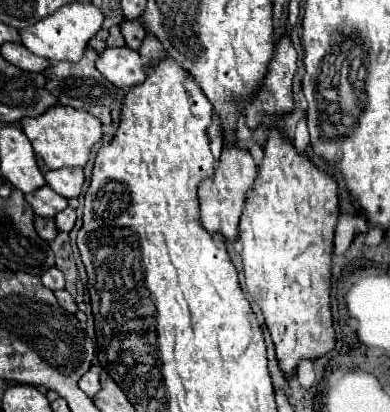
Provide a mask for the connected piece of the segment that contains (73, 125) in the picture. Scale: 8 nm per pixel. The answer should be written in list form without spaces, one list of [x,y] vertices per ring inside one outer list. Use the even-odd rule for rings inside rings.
[[[54,105],[54,109],[48,109],[48,113],[42,113],[42,117],[20,121],[20,127],[48,169],[84,167],[90,157],[90,149],[102,139],[102,123],[96,117],[92,117],[88,111],[70,109],[64,105]]]

